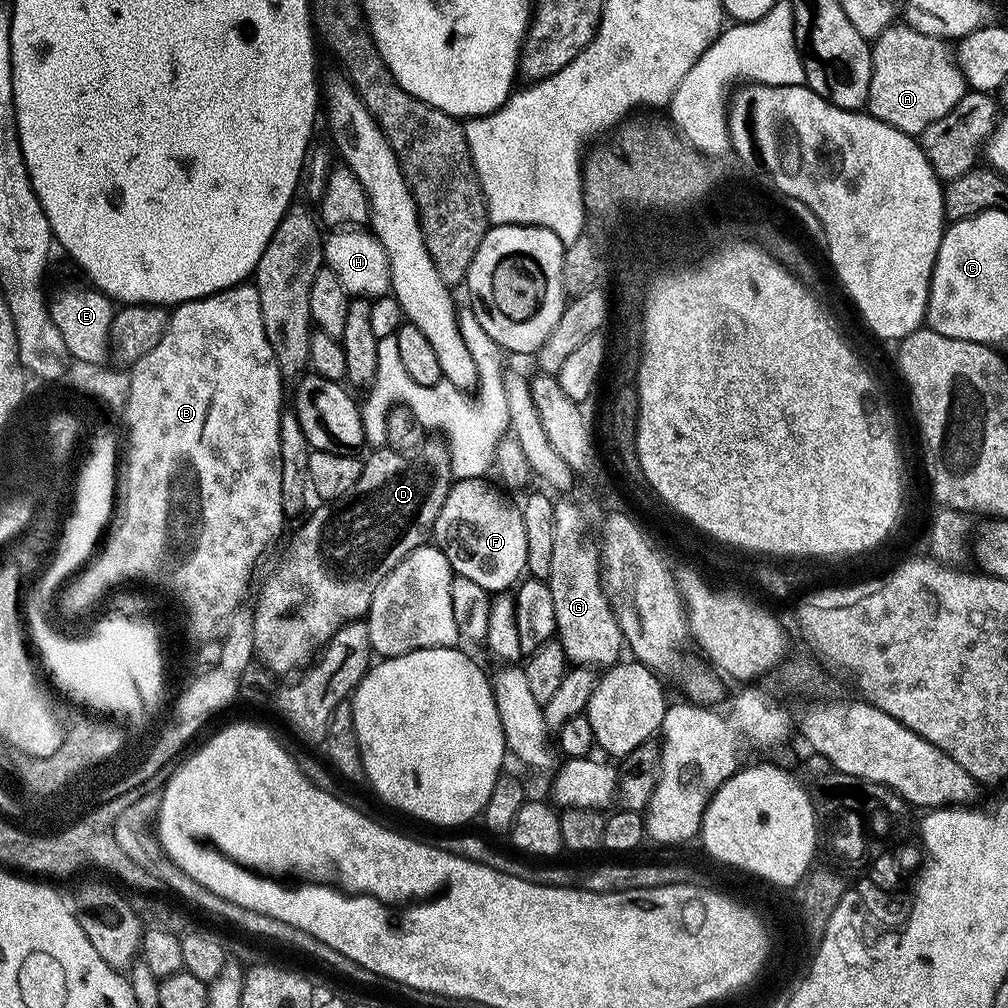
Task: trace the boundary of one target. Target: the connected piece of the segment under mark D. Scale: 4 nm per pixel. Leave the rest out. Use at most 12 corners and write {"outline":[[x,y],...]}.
{"outline":[[447,444],[369,452],[251,609],[269,673],[313,663],[433,535]]}

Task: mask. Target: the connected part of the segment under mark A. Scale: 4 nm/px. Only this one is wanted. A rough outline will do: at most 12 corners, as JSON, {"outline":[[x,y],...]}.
{"outline":[[893,23],[867,111],[913,138],[964,99],[947,40]]}

